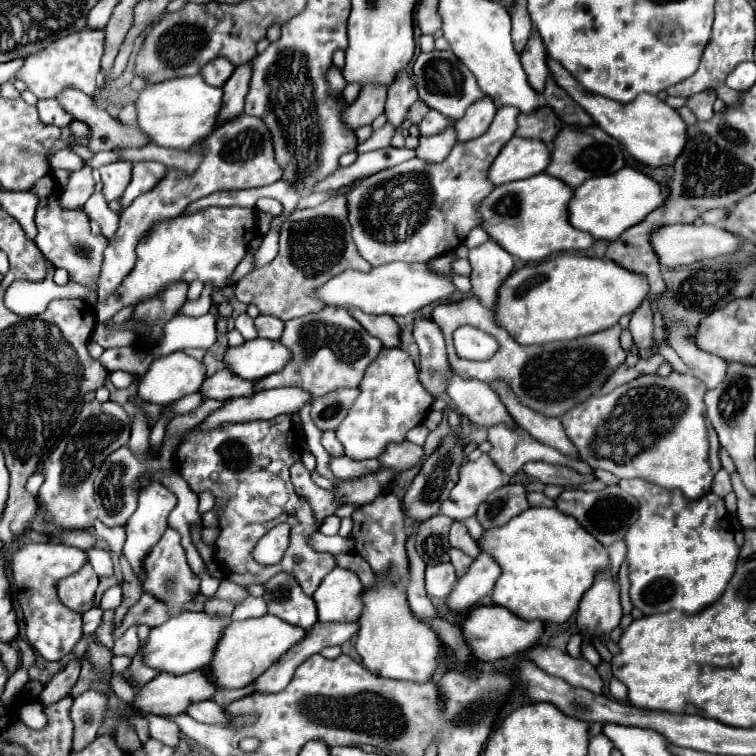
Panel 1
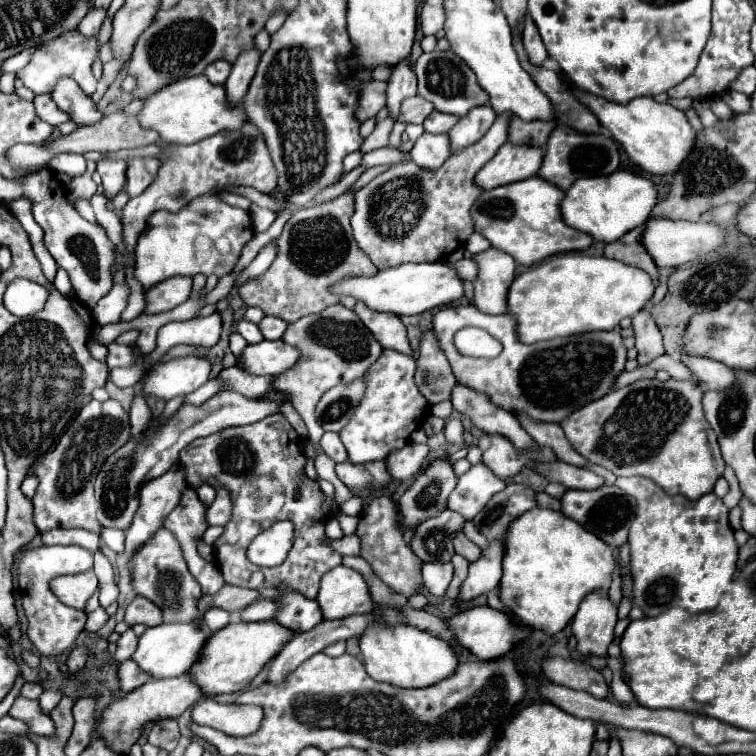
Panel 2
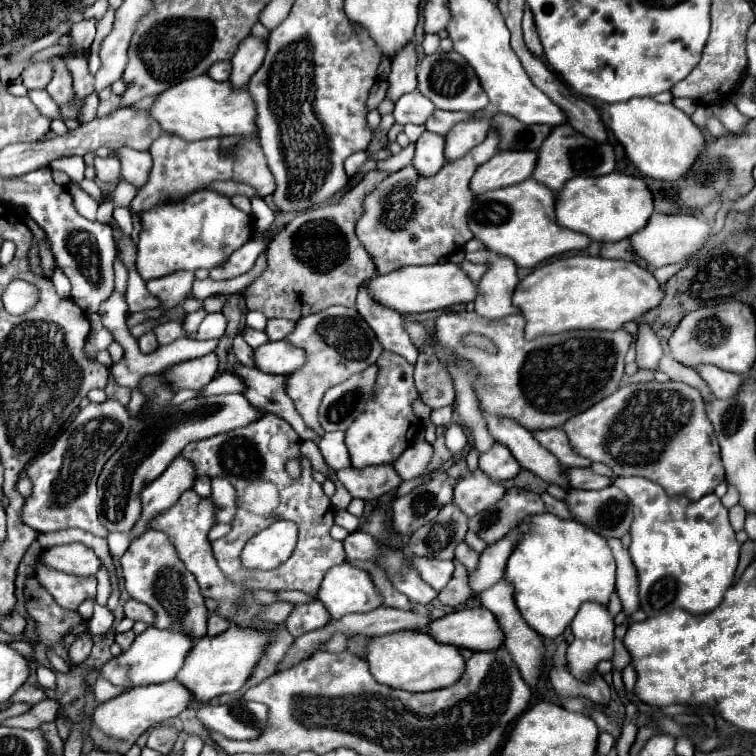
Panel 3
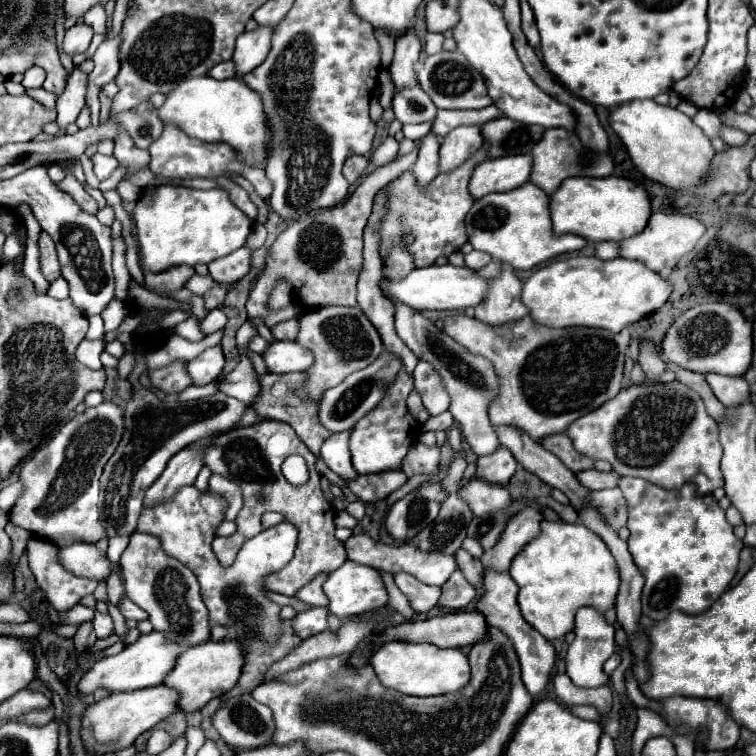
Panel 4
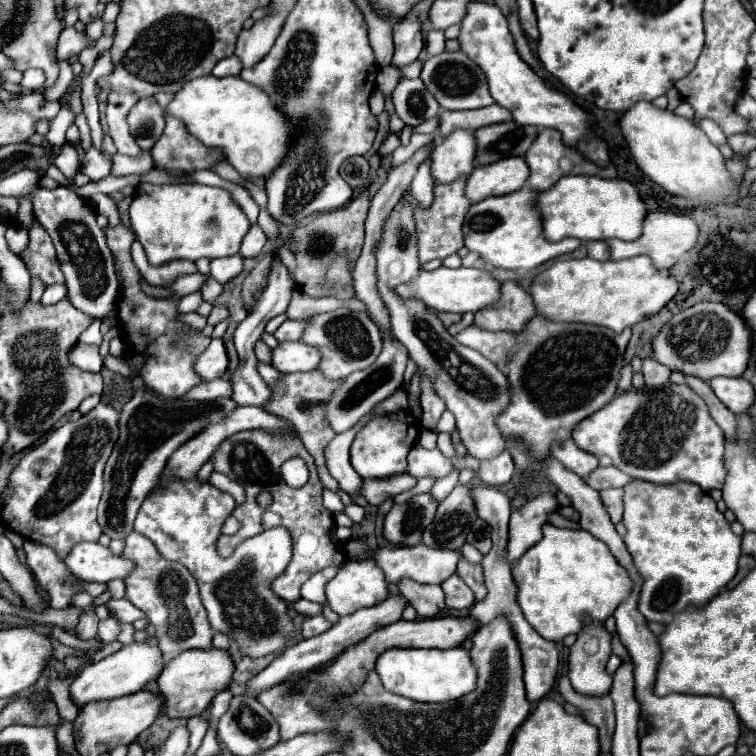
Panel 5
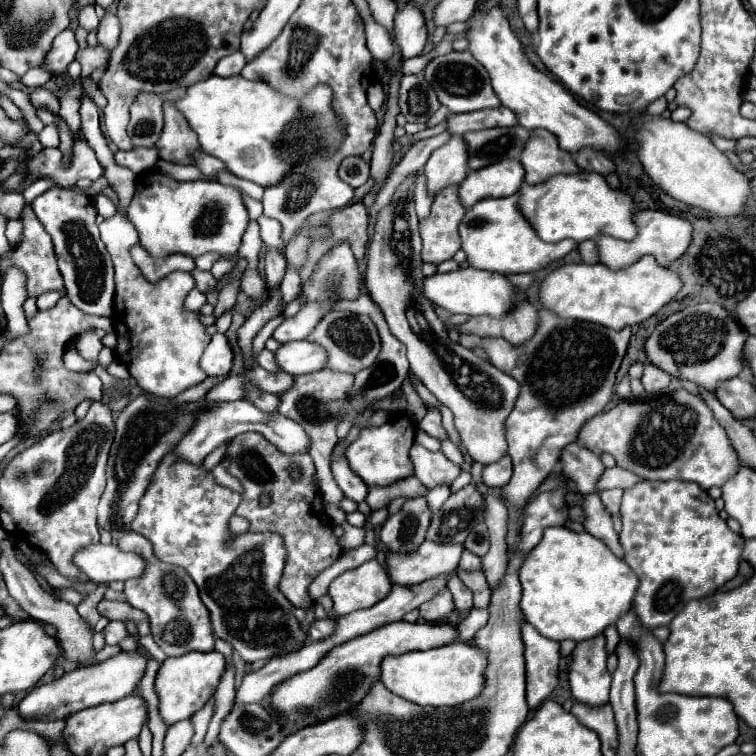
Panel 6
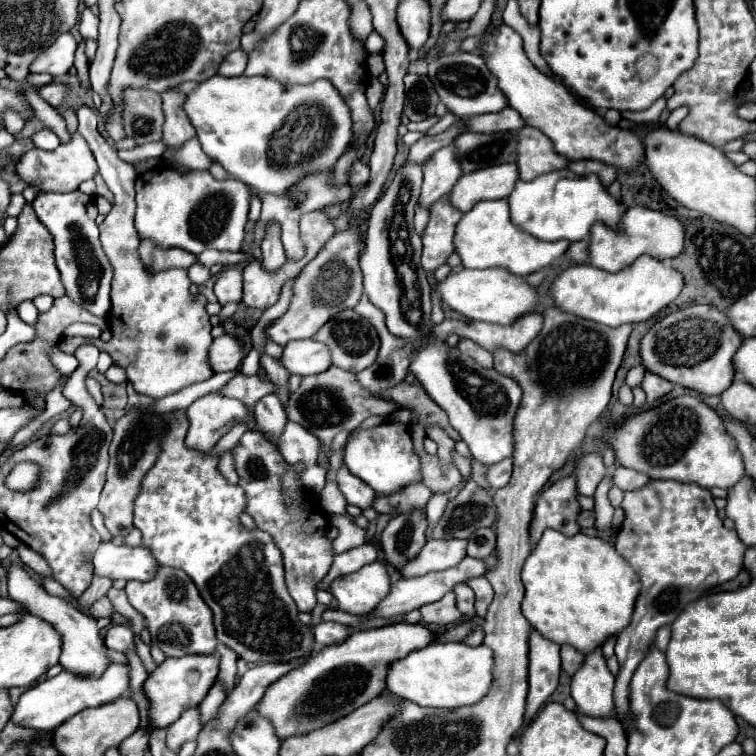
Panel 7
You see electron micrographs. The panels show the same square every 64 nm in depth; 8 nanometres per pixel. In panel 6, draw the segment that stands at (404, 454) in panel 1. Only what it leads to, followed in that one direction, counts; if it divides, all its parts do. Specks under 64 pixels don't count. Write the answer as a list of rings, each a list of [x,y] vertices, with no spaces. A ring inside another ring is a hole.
[[[414,442],[410,450],[410,460],[414,464],[414,476],[426,488],[434,488],[438,484],[452,484],[460,474],[460,466],[450,462],[442,452],[430,452],[418,442]]]

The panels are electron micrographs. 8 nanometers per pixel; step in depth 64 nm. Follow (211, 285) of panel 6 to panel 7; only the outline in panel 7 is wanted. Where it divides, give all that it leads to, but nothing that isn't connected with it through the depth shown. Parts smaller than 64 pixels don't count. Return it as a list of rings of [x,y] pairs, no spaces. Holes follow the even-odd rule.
[[[198,262],[188,270],[188,274],[190,274],[190,280],[192,280],[196,286],[202,286],[204,282],[208,282],[208,280],[212,278],[210,270],[208,270],[208,268],[204,268],[204,266],[200,266]]]

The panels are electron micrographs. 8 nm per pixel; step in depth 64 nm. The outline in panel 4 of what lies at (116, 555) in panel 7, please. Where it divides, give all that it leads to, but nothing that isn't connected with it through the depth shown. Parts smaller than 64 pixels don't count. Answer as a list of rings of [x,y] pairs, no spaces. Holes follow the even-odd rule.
[[[74,542],[70,546],[64,546],[58,550],[58,562],[72,574],[84,576],[84,578],[108,578],[112,570],[112,562],[106,558],[106,554],[98,552],[94,544],[88,542]],[[94,570],[94,572],[88,572]]]

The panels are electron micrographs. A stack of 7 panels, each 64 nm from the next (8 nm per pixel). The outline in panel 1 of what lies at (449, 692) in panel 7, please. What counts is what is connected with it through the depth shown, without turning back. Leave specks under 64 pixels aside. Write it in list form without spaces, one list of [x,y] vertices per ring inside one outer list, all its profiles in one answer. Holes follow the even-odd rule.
[[[376,574],[376,584],[372,584],[372,588],[364,588],[360,600],[364,610],[358,618],[360,628],[356,632],[356,652],[362,656],[364,666],[372,674],[392,680],[430,680],[440,650],[438,638],[428,624],[414,618],[406,600],[406,586],[402,582],[392,584],[388,576]]]

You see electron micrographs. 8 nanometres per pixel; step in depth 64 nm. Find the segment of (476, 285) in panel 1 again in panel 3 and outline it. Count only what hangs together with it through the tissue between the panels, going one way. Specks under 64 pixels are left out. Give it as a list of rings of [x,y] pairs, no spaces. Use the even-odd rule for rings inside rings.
[[[496,256],[488,260],[488,270],[478,282],[478,296],[474,300],[476,312],[488,318],[500,318],[516,312],[512,308],[512,292],[518,284],[516,264],[508,256]]]

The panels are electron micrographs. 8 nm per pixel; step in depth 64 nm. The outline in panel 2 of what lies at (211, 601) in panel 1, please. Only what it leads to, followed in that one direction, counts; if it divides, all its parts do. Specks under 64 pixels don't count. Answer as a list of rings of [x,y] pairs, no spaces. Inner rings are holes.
[[[210,608],[206,614],[204,614],[204,624],[208,628],[212,628],[212,632],[224,628],[230,624],[230,612],[222,610],[222,608]]]

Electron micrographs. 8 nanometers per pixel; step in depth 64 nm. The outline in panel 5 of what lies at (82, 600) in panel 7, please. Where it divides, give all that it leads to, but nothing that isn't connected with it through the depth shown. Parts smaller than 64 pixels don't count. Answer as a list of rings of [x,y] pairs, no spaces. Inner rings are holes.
[[[90,606],[90,608],[86,608],[86,614],[80,618],[80,622],[74,628],[76,638],[92,640],[96,636],[96,624],[98,624],[98,616],[94,612],[94,606]]]

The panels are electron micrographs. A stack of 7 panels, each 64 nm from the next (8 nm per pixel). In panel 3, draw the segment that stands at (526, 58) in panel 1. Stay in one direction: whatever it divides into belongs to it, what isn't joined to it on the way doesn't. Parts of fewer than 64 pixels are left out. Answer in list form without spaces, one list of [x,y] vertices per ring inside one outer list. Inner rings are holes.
[[[526,8],[526,12],[524,12],[522,28],[524,28],[524,42],[526,42],[526,48],[528,48],[534,56],[542,56],[544,50],[542,50],[542,44],[540,44],[540,38],[538,38],[534,20],[532,20],[532,12],[530,12],[528,8]]]

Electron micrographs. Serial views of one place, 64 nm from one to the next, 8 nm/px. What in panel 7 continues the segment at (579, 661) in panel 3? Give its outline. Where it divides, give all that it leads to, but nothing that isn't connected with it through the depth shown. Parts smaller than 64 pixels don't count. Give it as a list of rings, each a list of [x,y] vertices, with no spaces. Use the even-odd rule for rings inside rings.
[[[598,646],[584,656],[582,666],[572,676],[572,698],[580,712],[588,716],[616,716],[614,712],[614,676],[606,668],[606,658]]]

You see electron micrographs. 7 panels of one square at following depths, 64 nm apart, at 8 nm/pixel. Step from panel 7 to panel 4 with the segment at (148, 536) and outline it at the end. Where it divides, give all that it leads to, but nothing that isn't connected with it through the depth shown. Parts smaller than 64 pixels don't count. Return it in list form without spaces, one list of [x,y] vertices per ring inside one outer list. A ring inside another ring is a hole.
[[[196,486],[182,488],[168,504],[160,504],[156,508],[144,508],[138,520],[138,530],[156,534],[162,540],[162,548],[178,558],[184,566],[188,566],[198,582],[200,592],[206,608],[210,610],[210,620],[216,624],[224,624],[228,630],[254,630],[268,638],[270,644],[276,642],[278,626],[280,626],[280,606],[270,602],[264,596],[264,590],[260,588],[260,580],[272,572],[278,572],[292,560],[298,530],[290,522],[280,522],[272,528],[266,528],[252,540],[248,540],[240,552],[232,568],[220,568],[220,562],[216,560],[212,552],[212,540],[218,524],[224,518],[228,504],[224,498],[220,498],[214,492],[200,492]]]

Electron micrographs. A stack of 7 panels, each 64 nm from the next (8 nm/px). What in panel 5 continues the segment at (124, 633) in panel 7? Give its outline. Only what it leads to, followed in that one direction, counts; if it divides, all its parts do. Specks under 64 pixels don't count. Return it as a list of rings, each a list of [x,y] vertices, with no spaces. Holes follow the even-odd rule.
[[[106,618],[106,620],[100,620],[100,622],[98,622],[98,636],[100,636],[102,642],[106,642],[106,644],[114,642],[116,636],[118,636],[118,632],[120,632],[118,620]]]

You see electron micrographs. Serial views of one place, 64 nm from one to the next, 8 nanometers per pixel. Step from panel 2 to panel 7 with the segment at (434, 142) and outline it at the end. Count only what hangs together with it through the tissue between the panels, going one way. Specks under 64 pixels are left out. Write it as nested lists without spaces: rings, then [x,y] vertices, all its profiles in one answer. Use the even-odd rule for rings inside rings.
[[[416,204],[416,218],[414,218],[414,226],[416,226],[416,232],[424,232],[424,228],[426,228],[426,224],[428,224],[428,208],[424,208],[424,206],[420,206],[420,204]]]

